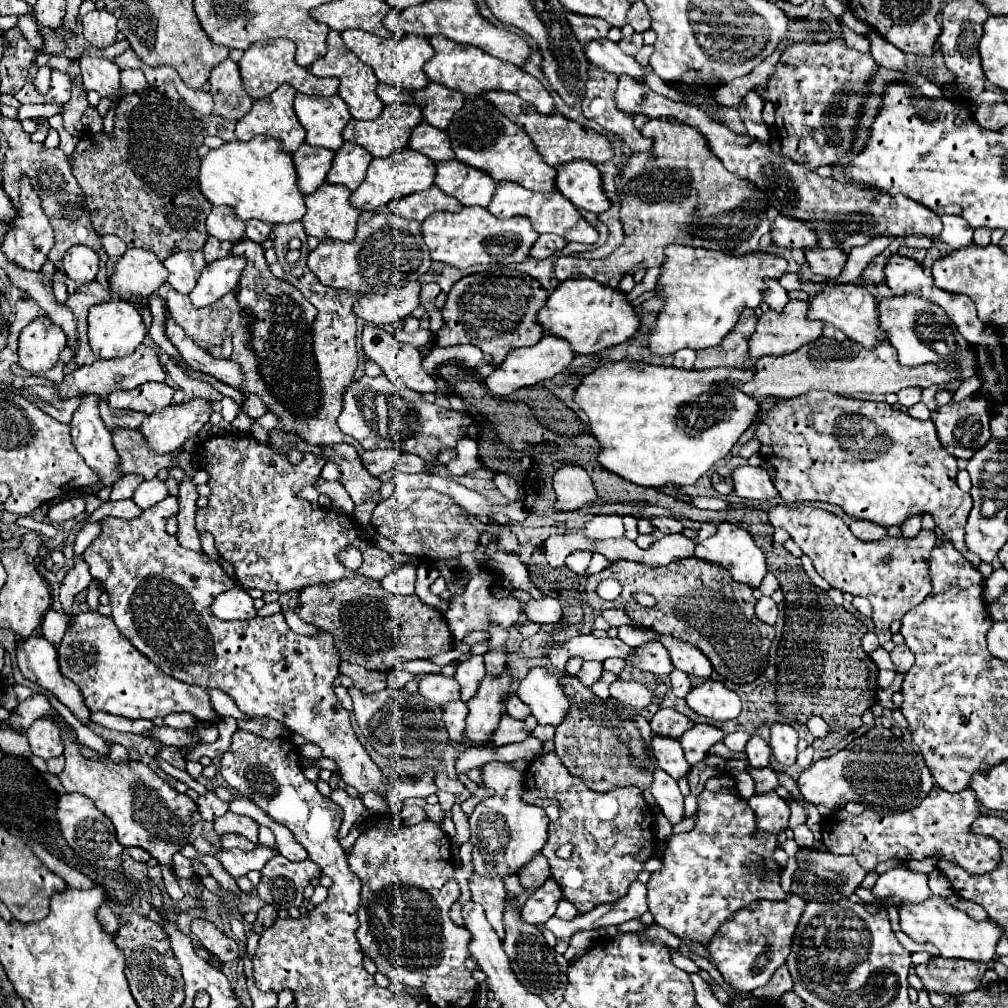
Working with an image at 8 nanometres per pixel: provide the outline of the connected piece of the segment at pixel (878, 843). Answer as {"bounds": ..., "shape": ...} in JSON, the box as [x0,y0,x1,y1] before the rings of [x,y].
{"bounds":[822,786,1002,874],"shape":[[[938,786],[930,790],[920,806],[914,810],[880,818],[874,812],[864,812],[860,816],[848,814],[844,810],[832,812],[822,822],[822,840],[832,854],[854,856],[856,862],[872,872],[878,862],[896,858],[902,862],[926,860],[938,856],[938,860],[954,862],[970,874],[986,874],[996,870],[1002,860],[1002,850],[992,836],[980,836],[972,832],[972,822],[980,818],[978,800],[972,788],[950,794]]]}

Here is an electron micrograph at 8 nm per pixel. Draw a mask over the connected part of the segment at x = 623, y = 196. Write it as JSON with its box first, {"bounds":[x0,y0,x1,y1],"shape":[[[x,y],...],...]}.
{"bounds":[556,120,772,286],"shape":[[[648,120],[642,128],[642,134],[654,140],[654,160],[648,160],[646,154],[632,154],[630,166],[620,172],[616,188],[620,192],[620,218],[624,224],[624,244],[614,250],[608,258],[602,260],[584,260],[574,256],[558,256],[556,260],[556,278],[562,282],[572,276],[586,276],[598,280],[604,286],[618,286],[620,276],[630,274],[636,268],[652,268],[664,262],[664,248],[668,244],[686,244],[700,246],[710,250],[724,250],[726,254],[746,254],[758,250],[758,242],[764,234],[770,232],[772,224],[766,216],[768,204],[762,190],[752,182],[740,180],[730,174],[722,162],[710,152],[708,142],[696,128],[668,122],[668,120]]]}

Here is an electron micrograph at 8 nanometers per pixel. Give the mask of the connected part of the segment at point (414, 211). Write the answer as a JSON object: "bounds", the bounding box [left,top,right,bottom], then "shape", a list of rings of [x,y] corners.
{"bounds":[390,186,464,222],"shape":[[[432,186],[430,190],[424,192],[414,192],[410,196],[402,196],[394,202],[390,202],[390,208],[394,214],[398,214],[400,218],[408,218],[408,220],[418,220],[424,222],[430,214],[438,212],[438,210],[446,210],[446,212],[458,212],[464,206],[444,194],[442,190],[438,190],[438,186]]]}

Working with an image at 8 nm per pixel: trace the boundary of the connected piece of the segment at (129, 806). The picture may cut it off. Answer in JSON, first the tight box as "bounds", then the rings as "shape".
{"bounds":[52,720,196,900],"shape":[[[52,720],[62,730],[64,740],[64,756],[66,766],[58,774],[66,792],[80,792],[94,800],[98,810],[102,810],[116,828],[116,838],[122,846],[140,846],[152,854],[162,864],[164,884],[168,894],[174,900],[180,900],[184,892],[180,890],[174,874],[172,874],[172,848],[180,850],[182,842],[188,842],[188,828],[190,828],[190,814],[196,810],[194,802],[186,796],[176,792],[162,780],[150,766],[128,760],[128,762],[114,762],[108,754],[100,760],[88,760],[80,754],[82,744],[70,736],[70,726],[58,720]]]}

